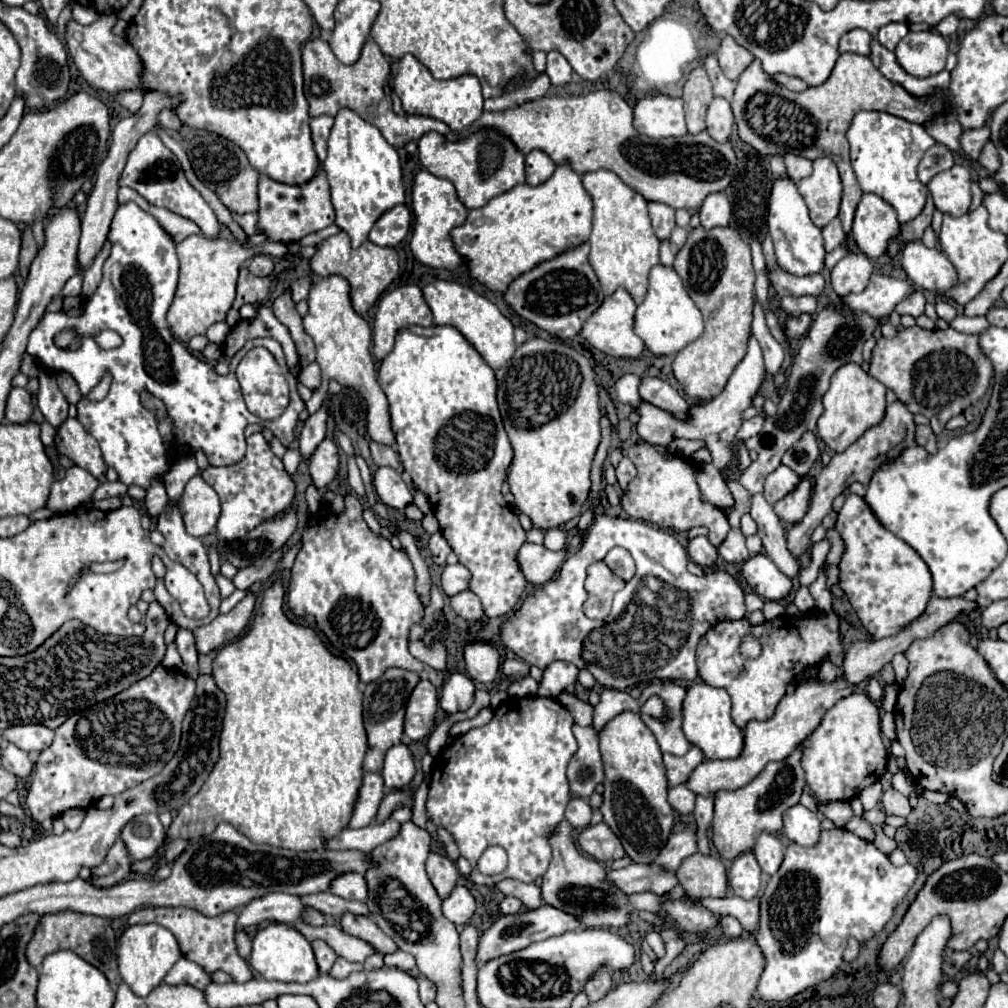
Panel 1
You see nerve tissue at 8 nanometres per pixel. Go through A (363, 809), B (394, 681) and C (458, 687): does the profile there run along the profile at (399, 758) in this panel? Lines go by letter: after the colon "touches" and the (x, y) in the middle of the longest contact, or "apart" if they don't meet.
A: touches (383, 781)
B: touches (385, 753)
C: apart

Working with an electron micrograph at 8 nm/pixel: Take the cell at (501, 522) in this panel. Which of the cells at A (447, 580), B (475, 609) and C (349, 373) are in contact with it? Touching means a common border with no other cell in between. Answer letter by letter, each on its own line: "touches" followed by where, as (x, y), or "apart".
A: touches (468, 571)
B: touches (478, 599)
C: touches (388, 405)

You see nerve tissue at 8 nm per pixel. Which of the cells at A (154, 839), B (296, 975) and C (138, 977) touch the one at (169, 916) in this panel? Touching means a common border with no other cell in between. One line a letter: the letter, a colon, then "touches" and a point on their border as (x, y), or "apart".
A: apart
B: touches (250, 967)
C: touches (164, 927)

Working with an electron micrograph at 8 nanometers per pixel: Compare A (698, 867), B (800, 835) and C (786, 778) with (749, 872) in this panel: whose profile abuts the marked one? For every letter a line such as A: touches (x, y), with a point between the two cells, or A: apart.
A: touches (727, 881)
B: apart
C: touches (741, 853)

